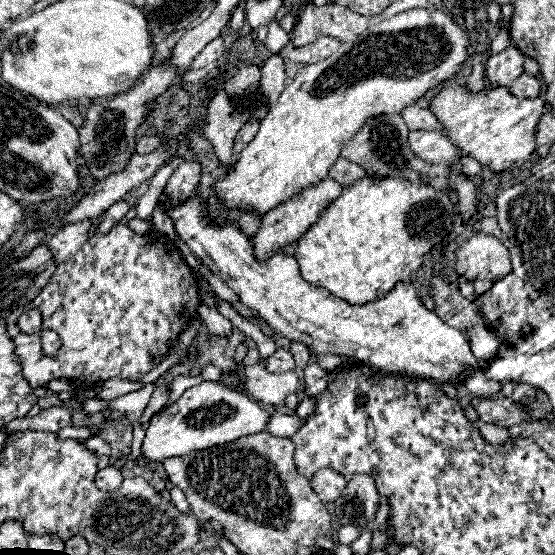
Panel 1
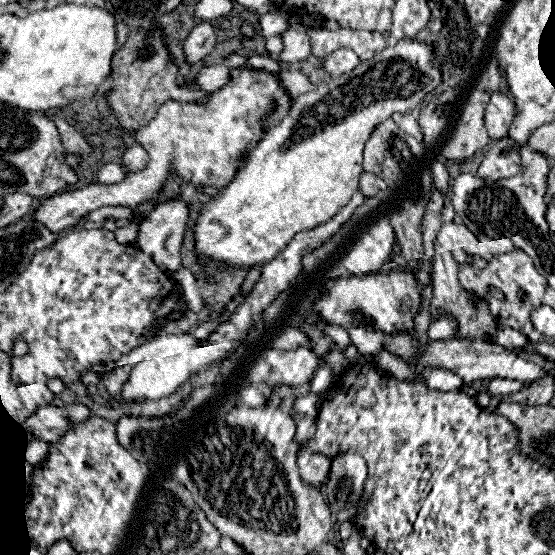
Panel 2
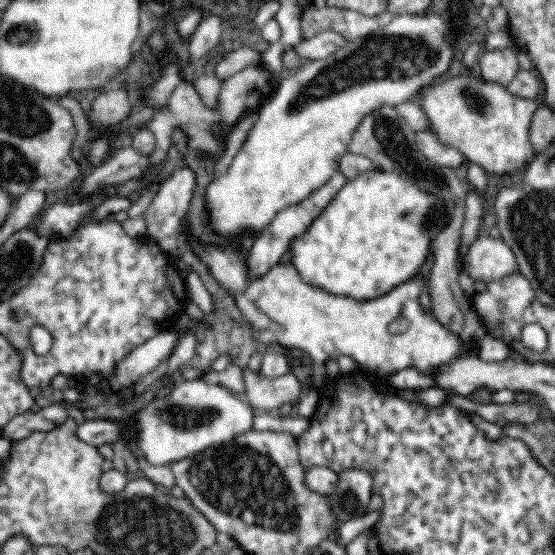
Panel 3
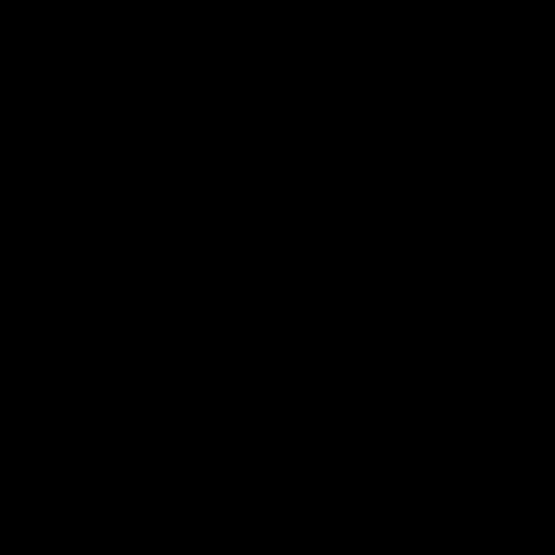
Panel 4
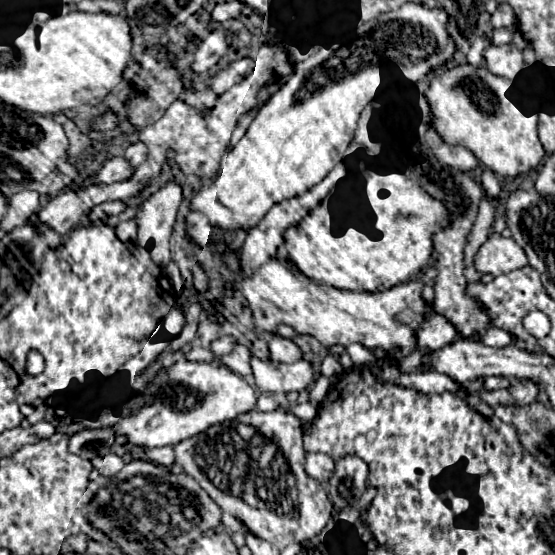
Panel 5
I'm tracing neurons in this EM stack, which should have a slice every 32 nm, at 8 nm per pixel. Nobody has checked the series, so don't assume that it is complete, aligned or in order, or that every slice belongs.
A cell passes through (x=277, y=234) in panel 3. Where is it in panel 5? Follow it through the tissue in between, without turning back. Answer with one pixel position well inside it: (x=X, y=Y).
(x=260, y=247)

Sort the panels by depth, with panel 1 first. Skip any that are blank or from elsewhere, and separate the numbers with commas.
1, 3, 5, 2

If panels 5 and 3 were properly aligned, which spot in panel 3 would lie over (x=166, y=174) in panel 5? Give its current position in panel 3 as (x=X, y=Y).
(x=174, y=165)

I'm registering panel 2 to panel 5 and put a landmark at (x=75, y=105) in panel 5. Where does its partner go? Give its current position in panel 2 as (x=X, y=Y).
(x=67, y=102)

